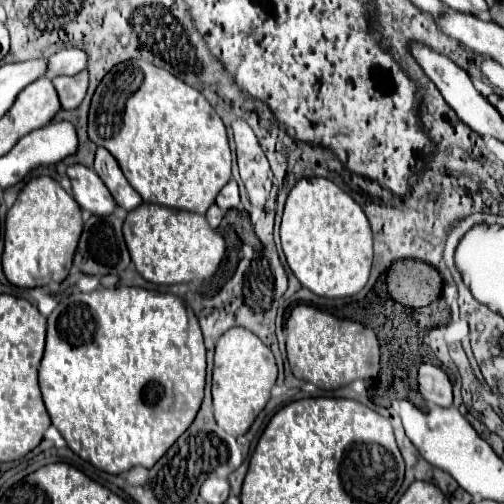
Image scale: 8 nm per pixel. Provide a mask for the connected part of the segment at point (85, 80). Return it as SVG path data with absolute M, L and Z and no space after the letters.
M85 70L81 74L75 74L75 76L53 78L53 86L59 94L61 108L63 110L75 110L81 104L81 100L85 98L87 84L89 84L89 76Z

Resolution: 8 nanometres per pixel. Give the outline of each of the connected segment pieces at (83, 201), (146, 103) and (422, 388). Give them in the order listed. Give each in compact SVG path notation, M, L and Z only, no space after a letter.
M73 164L67 168L67 176L71 180L71 194L81 208L99 216L107 216L115 210L113 196L91 168Z
M145 60L117 64L97 86L87 134L119 162L145 202L205 214L231 178L227 132L201 92Z
M421 364L417 380L419 380L419 392L427 402L433 402L437 406L449 406L453 402L449 376L439 366Z

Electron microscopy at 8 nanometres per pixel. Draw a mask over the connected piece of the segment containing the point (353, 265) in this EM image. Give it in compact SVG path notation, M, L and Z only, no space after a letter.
M301 178L287 196L279 232L289 268L297 280L317 296L353 296L367 284L373 260L367 216L361 206L331 180Z

